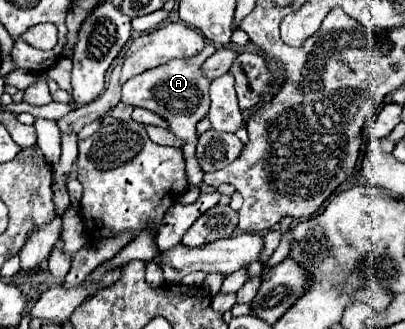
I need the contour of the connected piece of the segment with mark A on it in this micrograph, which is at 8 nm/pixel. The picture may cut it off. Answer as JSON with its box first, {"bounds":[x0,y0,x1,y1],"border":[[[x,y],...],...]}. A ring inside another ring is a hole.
{"bounds":[122,42,216,186],"border":[[[208,42],[206,48],[198,56],[188,58],[188,60],[172,60],[168,64],[162,64],[160,68],[154,68],[154,70],[148,70],[148,72],[142,72],[142,74],[130,78],[122,86],[122,102],[124,104],[152,110],[170,122],[172,134],[182,140],[188,182],[196,184],[196,186],[200,186],[202,176],[204,176],[204,172],[198,166],[198,160],[194,156],[194,148],[196,148],[196,140],[198,140],[196,124],[206,116],[206,112],[210,108],[210,98],[208,98],[210,80],[200,76],[200,62],[204,62],[208,56],[212,56],[214,50],[216,50],[216,46],[212,42]]]}

